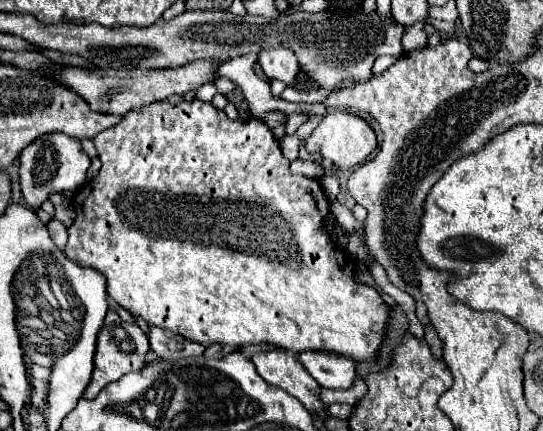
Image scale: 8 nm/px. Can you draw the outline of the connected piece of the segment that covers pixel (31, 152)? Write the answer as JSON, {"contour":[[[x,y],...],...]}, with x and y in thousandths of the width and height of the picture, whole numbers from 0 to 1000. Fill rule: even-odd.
{"contour":[[[90,309],[64,323],[35,360],[35,425],[39,425],[39,448],[46,457],[46,471],[61,485],[72,485],[76,471],[87,466],[87,452],[94,448],[149,439],[164,383],[168,374],[160,355],[153,350],[149,332],[134,318],[123,318],[116,309]]]}

